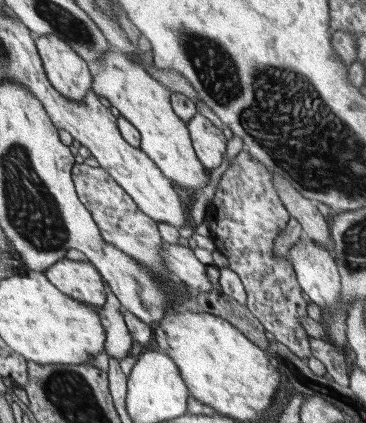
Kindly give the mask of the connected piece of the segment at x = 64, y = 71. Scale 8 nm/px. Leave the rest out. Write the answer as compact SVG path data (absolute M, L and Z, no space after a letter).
M55 34L36 36L37 48L54 88L74 102L82 102L93 91L93 68L69 42Z

